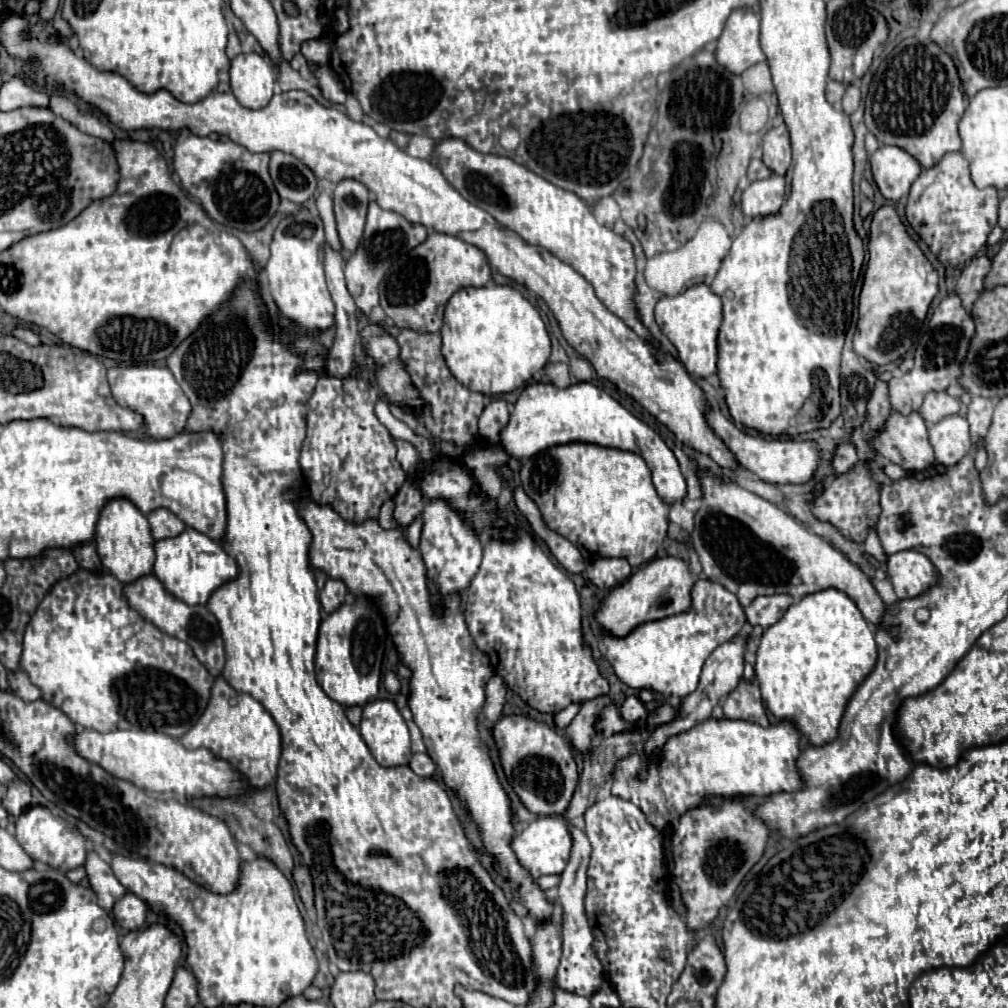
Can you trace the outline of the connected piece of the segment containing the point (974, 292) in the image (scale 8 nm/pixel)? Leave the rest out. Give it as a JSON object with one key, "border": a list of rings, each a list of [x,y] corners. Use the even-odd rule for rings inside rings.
{"border":[[[982,252],[962,270],[958,284],[956,284],[956,292],[960,294],[966,310],[972,308],[974,300],[978,298],[980,290],[984,288],[984,278],[988,276],[990,268],[992,268],[992,256],[988,256],[988,252]]]}

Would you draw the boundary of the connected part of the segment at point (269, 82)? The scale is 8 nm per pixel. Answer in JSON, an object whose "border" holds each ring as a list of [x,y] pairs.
{"border":[[[238,54],[230,66],[230,86],[238,102],[246,108],[264,108],[274,90],[274,68],[272,64],[256,54]]]}

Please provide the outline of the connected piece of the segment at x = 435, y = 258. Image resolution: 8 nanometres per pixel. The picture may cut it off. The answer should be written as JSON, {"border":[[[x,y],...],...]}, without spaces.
{"border":[[[432,232],[426,242],[410,250],[402,264],[386,272],[380,282],[380,306],[396,326],[418,332],[440,332],[444,308],[452,294],[462,288],[480,288],[488,282],[492,282],[492,268],[480,248],[456,236]]]}

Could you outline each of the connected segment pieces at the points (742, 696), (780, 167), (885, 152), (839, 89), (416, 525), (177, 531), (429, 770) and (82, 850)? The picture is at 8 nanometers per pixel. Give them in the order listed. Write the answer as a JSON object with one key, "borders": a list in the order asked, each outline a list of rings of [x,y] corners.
{"borders":[[[[740,682],[734,692],[724,702],[724,716],[730,720],[748,720],[760,726],[770,726],[764,702],[756,682]]],[[[776,126],[770,128],[764,134],[764,142],[762,142],[762,150],[764,150],[764,164],[774,172],[784,176],[788,166],[790,166],[790,138],[788,138],[788,130],[786,126]]],[[[880,146],[872,156],[872,174],[882,196],[886,200],[900,200],[908,194],[914,178],[920,174],[920,166],[910,154],[898,146]]],[[[830,80],[826,88],[828,88],[828,90],[826,90],[826,98],[828,98],[828,102],[830,102],[830,104],[838,104],[840,98],[842,98],[842,94],[844,94],[844,86],[842,86],[840,82]]],[[[418,516],[408,528],[406,528],[406,536],[408,536],[408,542],[418,548],[418,540],[420,540],[420,532],[422,532],[422,518]]],[[[166,508],[150,512],[148,514],[148,522],[150,522],[150,528],[152,528],[152,538],[156,542],[180,536],[184,532],[184,528],[186,528],[184,522],[176,514],[166,510]]],[[[414,754],[408,766],[412,768],[414,774],[418,774],[418,776],[422,776],[422,778],[430,778],[430,776],[434,774],[434,770],[436,770],[436,768],[434,768],[434,762],[430,760],[428,754]]],[[[32,806],[20,814],[20,818],[16,820],[16,838],[32,860],[44,862],[56,870],[68,872],[72,868],[84,866],[84,862],[86,862],[86,846],[84,846],[86,840],[78,832],[78,828],[72,826],[68,820],[52,814],[44,806]]]]}

